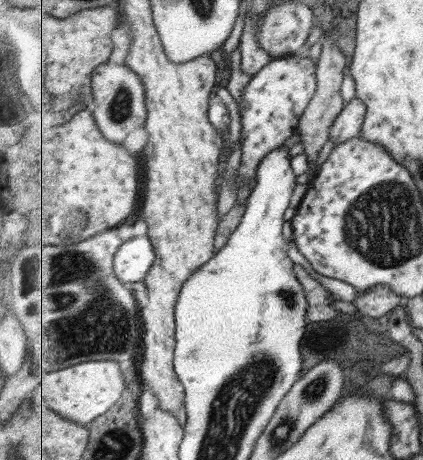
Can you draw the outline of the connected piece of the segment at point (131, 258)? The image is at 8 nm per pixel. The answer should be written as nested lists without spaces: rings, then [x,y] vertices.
[[[145,235],[127,240],[115,255],[115,270],[125,284],[145,282],[151,273],[157,253],[150,238]]]

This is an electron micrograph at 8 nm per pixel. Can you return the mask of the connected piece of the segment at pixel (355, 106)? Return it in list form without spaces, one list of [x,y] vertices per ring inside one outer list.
[[[355,96],[346,103],[330,130],[330,139],[334,146],[360,136],[365,116],[367,116],[367,103],[363,99]]]

